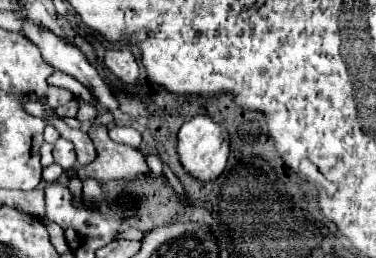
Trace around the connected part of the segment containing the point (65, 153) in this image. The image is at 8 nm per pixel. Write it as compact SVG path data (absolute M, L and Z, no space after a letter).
M60 139L60 141L54 145L54 161L56 161L62 169L66 169L66 171L74 167L76 157L74 157L74 147L70 145L70 141Z

